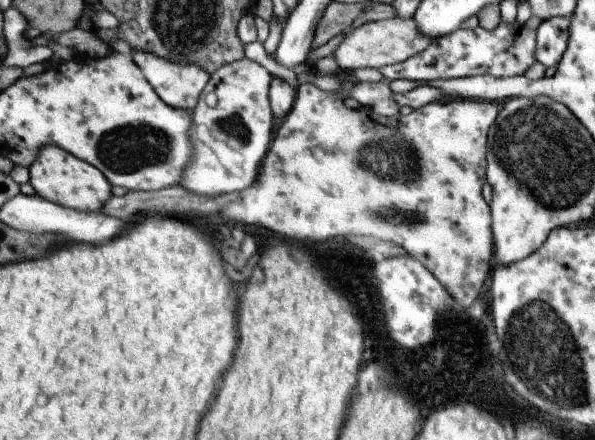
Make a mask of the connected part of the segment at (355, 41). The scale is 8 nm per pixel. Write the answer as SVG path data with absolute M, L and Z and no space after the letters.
M393 17L371 21L349 31L330 56L335 58L337 66L343 70L353 71L355 68L375 68L378 70L423 52L431 42L433 42L431 37L423 36L418 31L413 17L406 19Z

